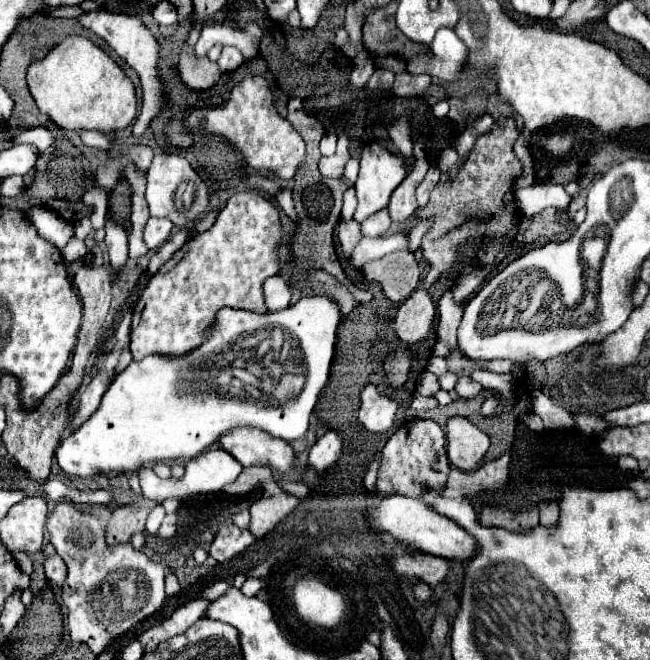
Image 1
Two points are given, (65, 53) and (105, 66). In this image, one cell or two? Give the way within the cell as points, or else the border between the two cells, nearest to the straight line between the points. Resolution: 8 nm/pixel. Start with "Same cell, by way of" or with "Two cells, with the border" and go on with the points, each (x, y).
Same cell, by way of (85, 70)

